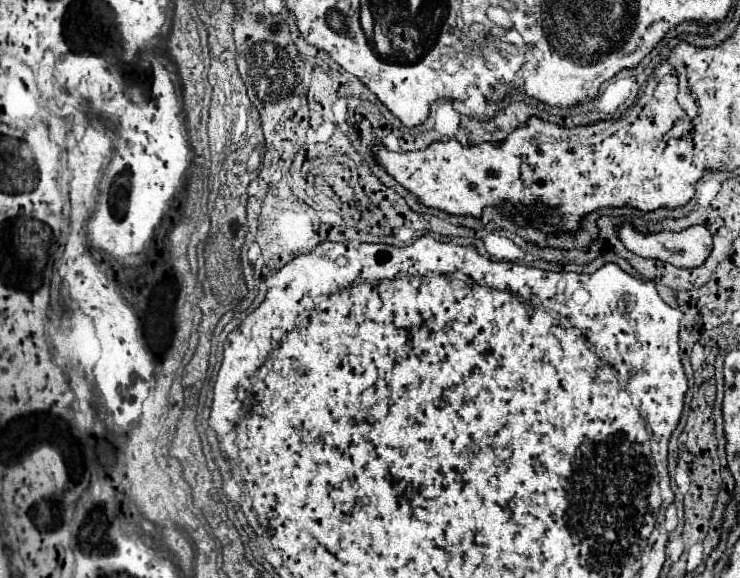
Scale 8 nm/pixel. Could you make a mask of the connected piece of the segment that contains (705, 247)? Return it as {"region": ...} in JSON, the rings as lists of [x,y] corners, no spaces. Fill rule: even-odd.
{"region":[[[620,226],[618,230],[622,244],[632,250],[634,254],[642,256],[642,258],[656,258],[662,262],[670,262],[678,268],[698,268],[706,262],[706,258],[712,252],[712,234],[706,226],[690,226],[682,232],[660,232],[660,234],[650,234],[650,236],[642,236],[638,234],[632,226]]]}

